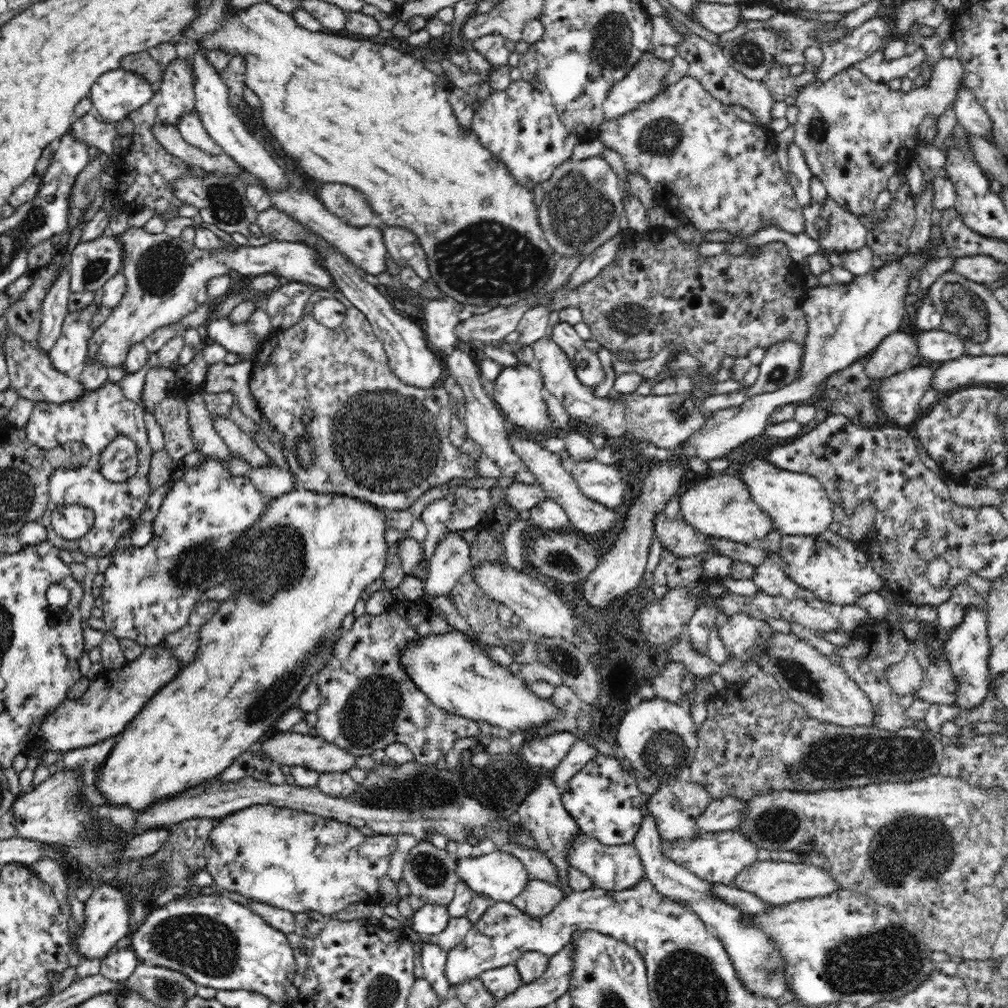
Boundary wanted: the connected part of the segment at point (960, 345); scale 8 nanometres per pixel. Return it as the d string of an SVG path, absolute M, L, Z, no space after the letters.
M941 330L917 331L918 358L948 362L969 354L966 338L959 333L949 333Z

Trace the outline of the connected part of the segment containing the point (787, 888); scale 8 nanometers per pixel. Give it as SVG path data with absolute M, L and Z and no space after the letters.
M758 859L752 866L747 867L736 876L734 885L740 890L750 891L756 894L763 902L774 907L793 904L794 902L823 898L834 895L841 890L840 884L833 878L829 870L808 866L808 864L792 864L778 860Z

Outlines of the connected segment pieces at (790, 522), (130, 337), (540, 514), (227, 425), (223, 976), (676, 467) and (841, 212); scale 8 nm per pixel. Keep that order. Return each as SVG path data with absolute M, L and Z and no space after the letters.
M758 458L750 459L729 472L746 481L754 501L770 515L775 529L782 535L818 537L829 531L833 523L834 504L816 477L779 470Z
M216 226L208 228L219 240L226 242L227 246L212 249L200 249L194 244L183 241L181 237L172 238L165 232L152 234L144 228L129 227L122 238L126 247L126 260L124 260L124 276L126 277L126 294L114 308L108 319L94 332L94 336L88 342L88 361L96 359L102 361L106 367L123 366L128 347L135 342L143 342L144 338L152 334L153 330L161 326L168 326L184 320L188 314L196 312L200 306L204 306L210 299L208 297L208 282L218 276L242 276L251 279L262 274L277 276L283 283L292 281L313 284L321 288L333 289L333 280L321 267L321 256L319 252L295 242L270 241L259 247L240 246L233 242L230 234L218 230Z
M550 498L536 504L530 512L530 522L536 527L555 533L572 532L568 515L556 501Z
M214 416L211 420L214 431L222 438L229 451L242 455L252 464L253 469L272 462L262 450L254 445L251 436L242 432L236 422L233 422L229 417Z
M218 896L172 900L166 908L152 910L142 926L132 932L131 947L144 965L175 970L195 984L214 990L247 990L265 996L270 1003L283 1005L284 995L298 972L288 938L247 907Z
M675 461L658 463L650 471L637 501L627 513L626 527L620 535L620 539L587 576L584 591L590 604L606 606L614 600L615 596L624 596L639 586L639 581L643 580L642 574L644 574L646 566L646 557L650 545L652 545L652 538L654 538L655 514L662 511L666 502L674 496L674 492L680 486L680 478L687 470Z
M828 197L822 202L810 201L801 206L803 232L816 239L821 252L852 252L866 246L868 228L858 215L842 208Z

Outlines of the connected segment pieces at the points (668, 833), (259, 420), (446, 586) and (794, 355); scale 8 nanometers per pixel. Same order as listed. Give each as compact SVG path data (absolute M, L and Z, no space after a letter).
M684 776L671 783L660 783L656 792L648 796L645 809L654 819L661 842L678 842L702 834L696 820L704 814L713 799L704 785L692 782Z
M255 359L236 362L232 365L226 364L224 361L218 362L218 364L208 368L202 388L208 393L234 390L235 400L238 400L244 415L255 421L259 429L268 435L274 446L278 447L281 443L280 435L274 433L272 427L266 423L266 419L260 413L260 409L258 409L258 405L256 405L256 401L254 401L254 397L250 395L250 389L248 389L251 370L254 369L255 364Z
M461 532L445 535L430 560L423 584L424 597L449 597L460 576L470 567L469 545L462 539Z
M782 341L766 349L759 364L759 377L749 389L749 396L776 392L789 386L798 378L803 357L803 345Z

